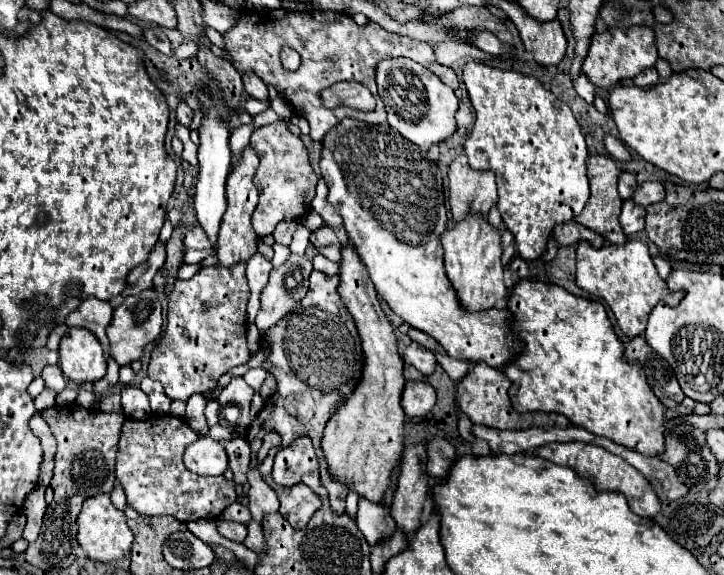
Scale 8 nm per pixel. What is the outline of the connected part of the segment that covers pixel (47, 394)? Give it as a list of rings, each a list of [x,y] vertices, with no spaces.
[[[44,389],[37,398],[35,398],[35,408],[41,412],[45,408],[50,408],[56,404],[56,393],[49,389]]]

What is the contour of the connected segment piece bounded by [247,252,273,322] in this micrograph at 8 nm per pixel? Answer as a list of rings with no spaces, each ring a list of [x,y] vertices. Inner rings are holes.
[[[259,252],[247,262],[247,280],[249,280],[249,288],[251,288],[251,298],[249,298],[249,306],[247,306],[249,322],[255,322],[257,310],[259,310],[259,292],[267,284],[271,270],[273,270],[271,262],[265,256],[261,256]]]

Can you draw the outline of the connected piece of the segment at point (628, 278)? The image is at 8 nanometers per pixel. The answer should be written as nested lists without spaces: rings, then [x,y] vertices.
[[[629,240],[623,246],[603,246],[595,250],[589,242],[577,244],[577,286],[603,298],[613,310],[625,336],[641,336],[647,326],[647,316],[655,304],[665,302],[671,294],[665,280],[657,274],[649,248],[639,240]]]

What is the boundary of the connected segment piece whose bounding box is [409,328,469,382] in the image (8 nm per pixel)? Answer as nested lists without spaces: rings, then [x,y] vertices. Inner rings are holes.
[[[411,328],[411,330],[409,330],[409,336],[411,336],[411,340],[419,342],[421,346],[427,346],[427,348],[435,354],[437,362],[443,366],[443,370],[449,374],[449,378],[451,378],[453,382],[459,382],[459,380],[469,372],[469,362],[467,362],[467,360],[455,360],[455,358],[451,358],[451,356],[445,352],[445,348],[443,348],[435,338],[431,338],[429,334],[423,334],[421,330]]]

